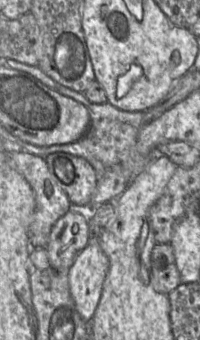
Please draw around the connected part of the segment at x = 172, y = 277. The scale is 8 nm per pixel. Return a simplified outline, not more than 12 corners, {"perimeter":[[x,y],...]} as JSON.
{"perimeter":[[171,244],[151,252],[152,285],[168,295],[181,284]]}

